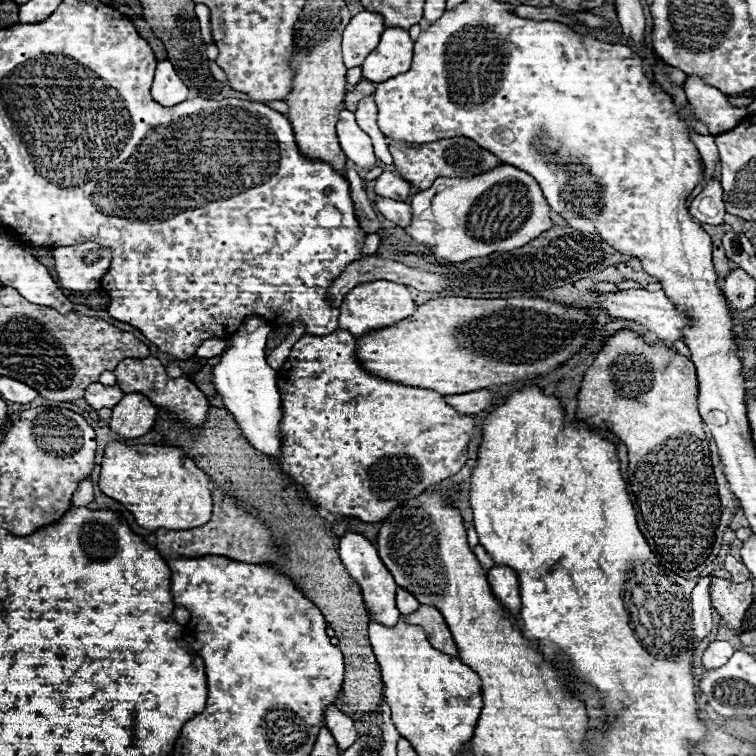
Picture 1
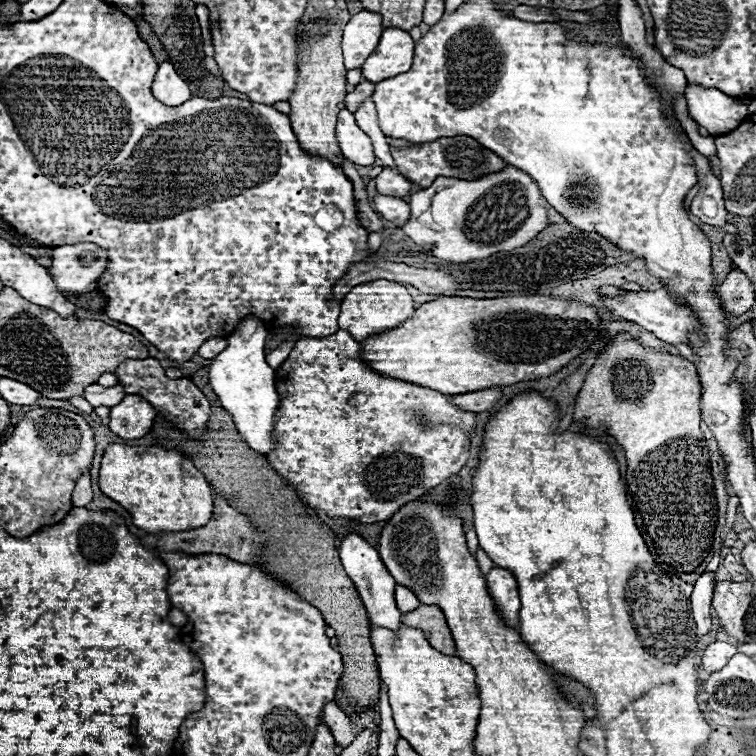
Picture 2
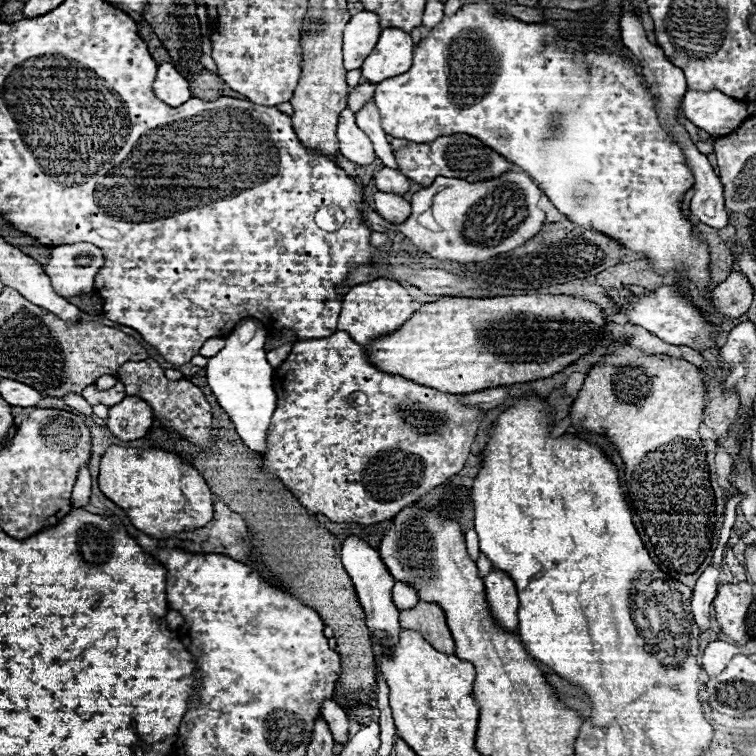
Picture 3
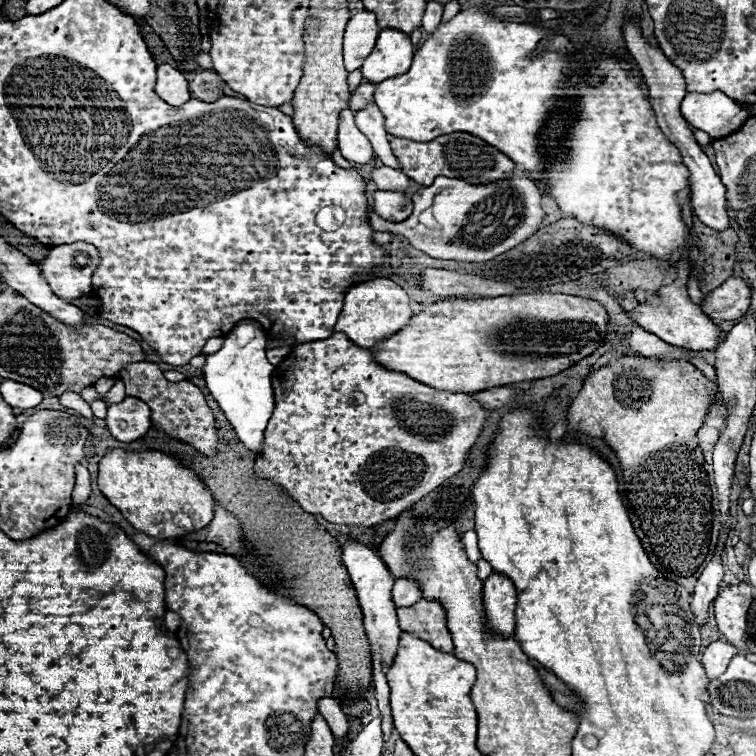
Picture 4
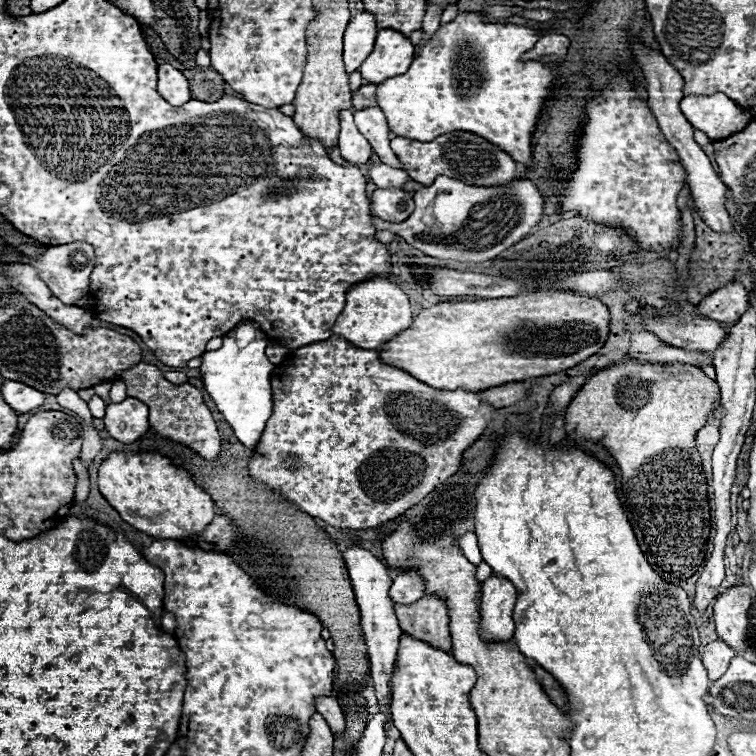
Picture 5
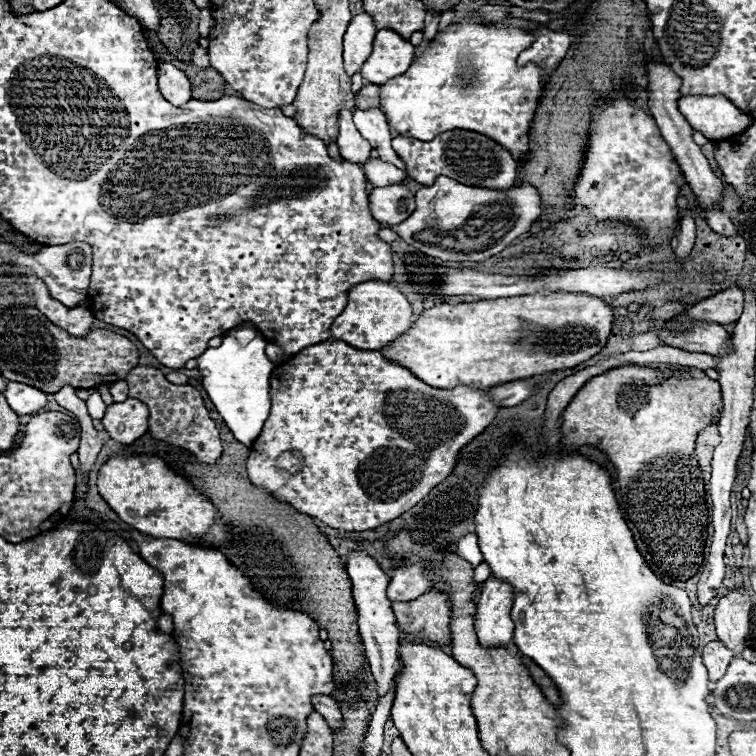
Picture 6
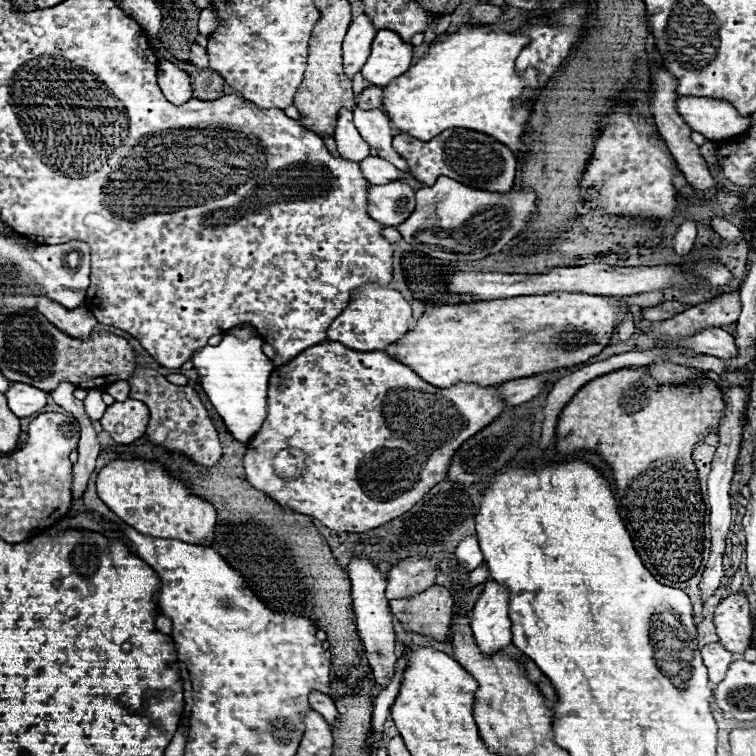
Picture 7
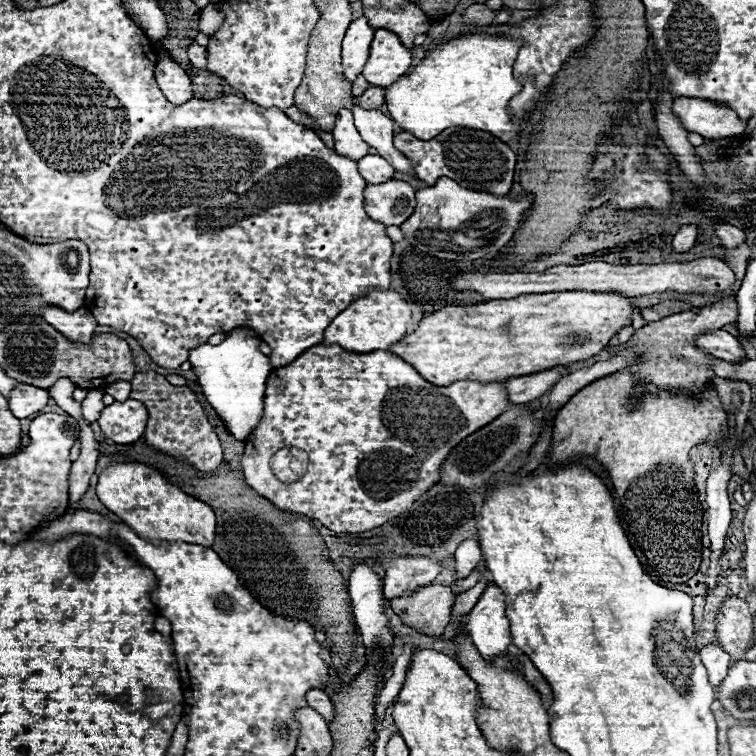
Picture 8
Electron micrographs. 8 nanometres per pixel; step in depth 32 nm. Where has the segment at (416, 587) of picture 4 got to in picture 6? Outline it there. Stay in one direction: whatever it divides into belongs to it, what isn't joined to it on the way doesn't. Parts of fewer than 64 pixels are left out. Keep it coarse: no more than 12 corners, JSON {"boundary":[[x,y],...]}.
{"boundary":[[426,562],[392,570],[390,600],[416,600],[432,586]]}

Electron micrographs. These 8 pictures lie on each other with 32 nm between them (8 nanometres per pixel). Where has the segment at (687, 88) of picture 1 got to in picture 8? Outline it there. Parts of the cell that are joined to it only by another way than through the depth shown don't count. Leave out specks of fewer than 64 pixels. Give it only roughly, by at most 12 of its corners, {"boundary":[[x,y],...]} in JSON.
{"boundary":[[676,98],[672,112],[704,138],[740,134],[746,122],[708,100]]}

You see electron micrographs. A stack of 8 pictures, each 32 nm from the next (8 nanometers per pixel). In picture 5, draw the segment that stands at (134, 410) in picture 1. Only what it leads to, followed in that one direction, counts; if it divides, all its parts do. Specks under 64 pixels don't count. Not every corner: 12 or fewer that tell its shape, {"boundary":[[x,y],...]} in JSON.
{"boundary":[[134,398],[108,404],[104,424],[130,444],[148,432],[148,408]]}

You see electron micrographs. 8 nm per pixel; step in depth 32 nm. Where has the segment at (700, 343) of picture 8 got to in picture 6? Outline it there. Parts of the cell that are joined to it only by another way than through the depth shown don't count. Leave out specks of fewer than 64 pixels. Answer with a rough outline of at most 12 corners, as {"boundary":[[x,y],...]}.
{"boundary":[[718,324],[686,334],[662,330],[666,344],[718,356],[732,350],[730,334]]}

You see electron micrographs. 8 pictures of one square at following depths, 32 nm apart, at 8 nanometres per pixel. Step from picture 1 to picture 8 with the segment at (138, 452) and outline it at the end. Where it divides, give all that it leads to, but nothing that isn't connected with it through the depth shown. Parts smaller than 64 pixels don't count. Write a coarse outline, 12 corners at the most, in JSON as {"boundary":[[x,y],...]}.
{"boundary":[[140,462],[106,468],[102,504],[150,542],[214,544],[214,510]]}

